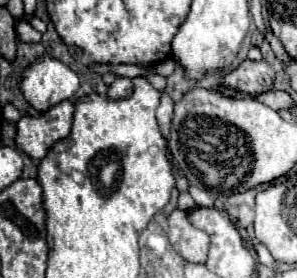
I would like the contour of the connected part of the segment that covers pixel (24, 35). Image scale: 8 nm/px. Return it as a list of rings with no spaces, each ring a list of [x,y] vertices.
[[[19,22],[17,24],[17,34],[19,34],[21,42],[39,42],[41,40],[41,32],[31,28],[29,22]]]

